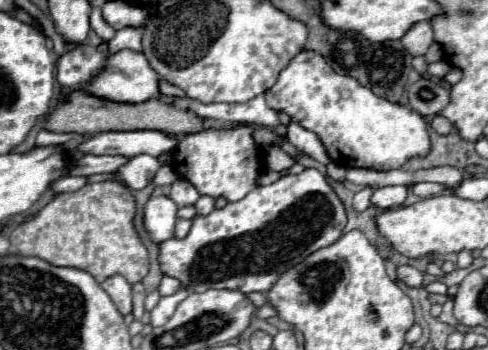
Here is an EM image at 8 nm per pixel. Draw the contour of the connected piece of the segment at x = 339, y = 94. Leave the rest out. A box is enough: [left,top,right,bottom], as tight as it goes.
[265,51,431,171]

